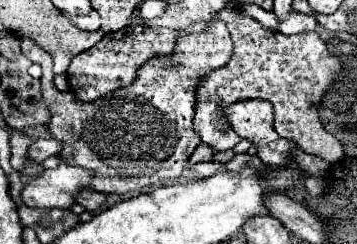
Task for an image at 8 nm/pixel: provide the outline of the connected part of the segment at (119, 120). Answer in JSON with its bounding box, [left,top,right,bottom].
[21,22,233,194]

